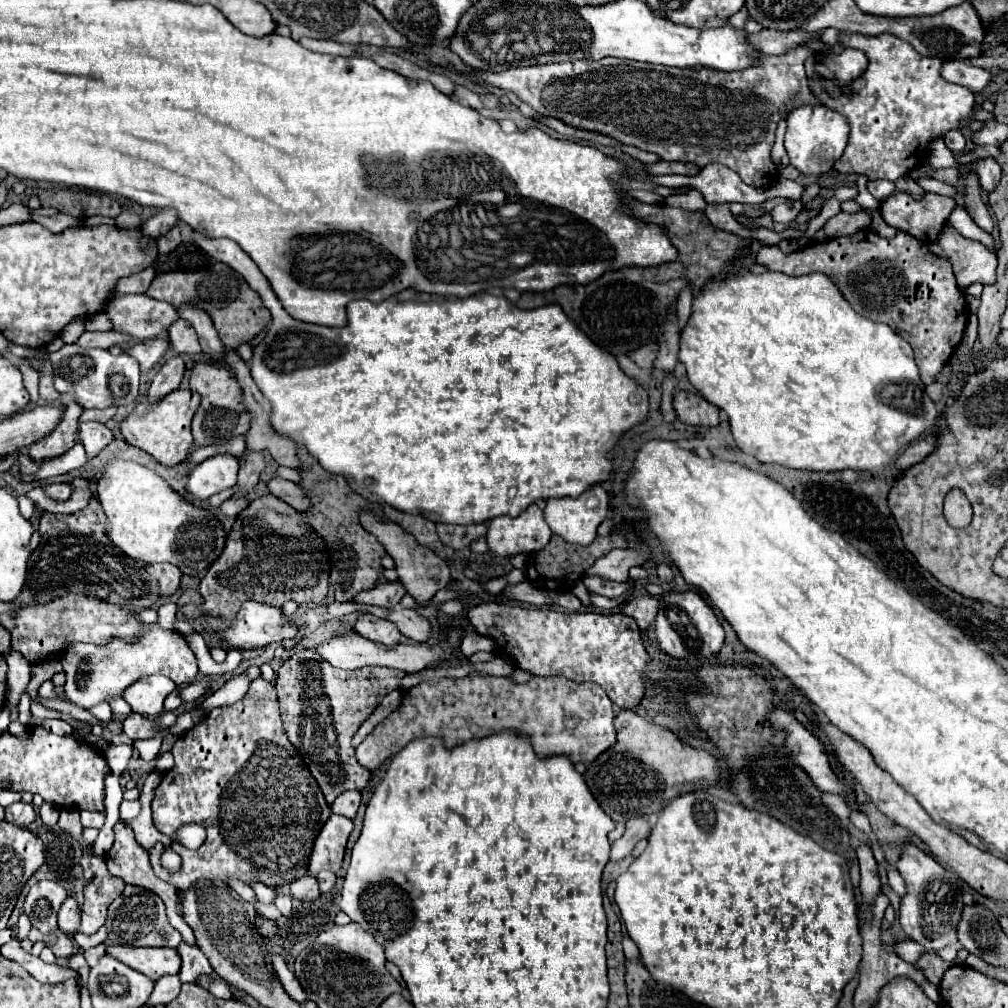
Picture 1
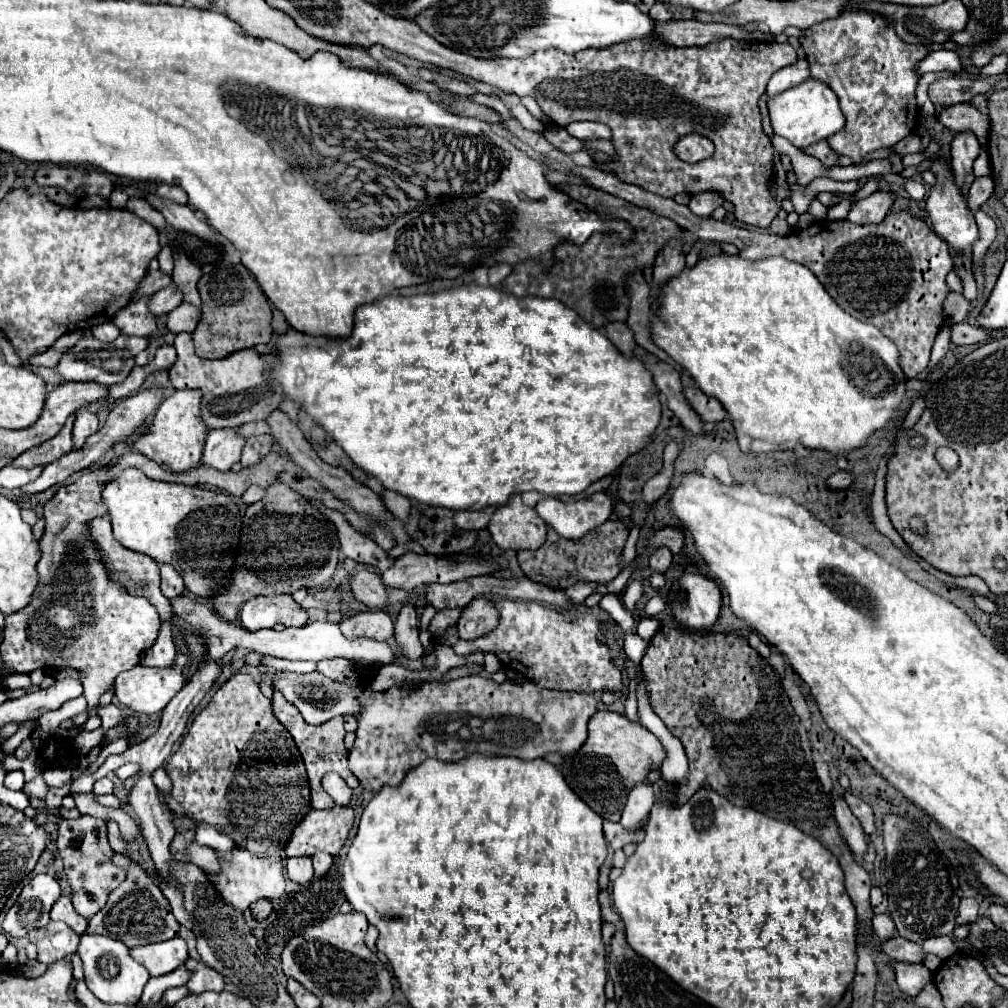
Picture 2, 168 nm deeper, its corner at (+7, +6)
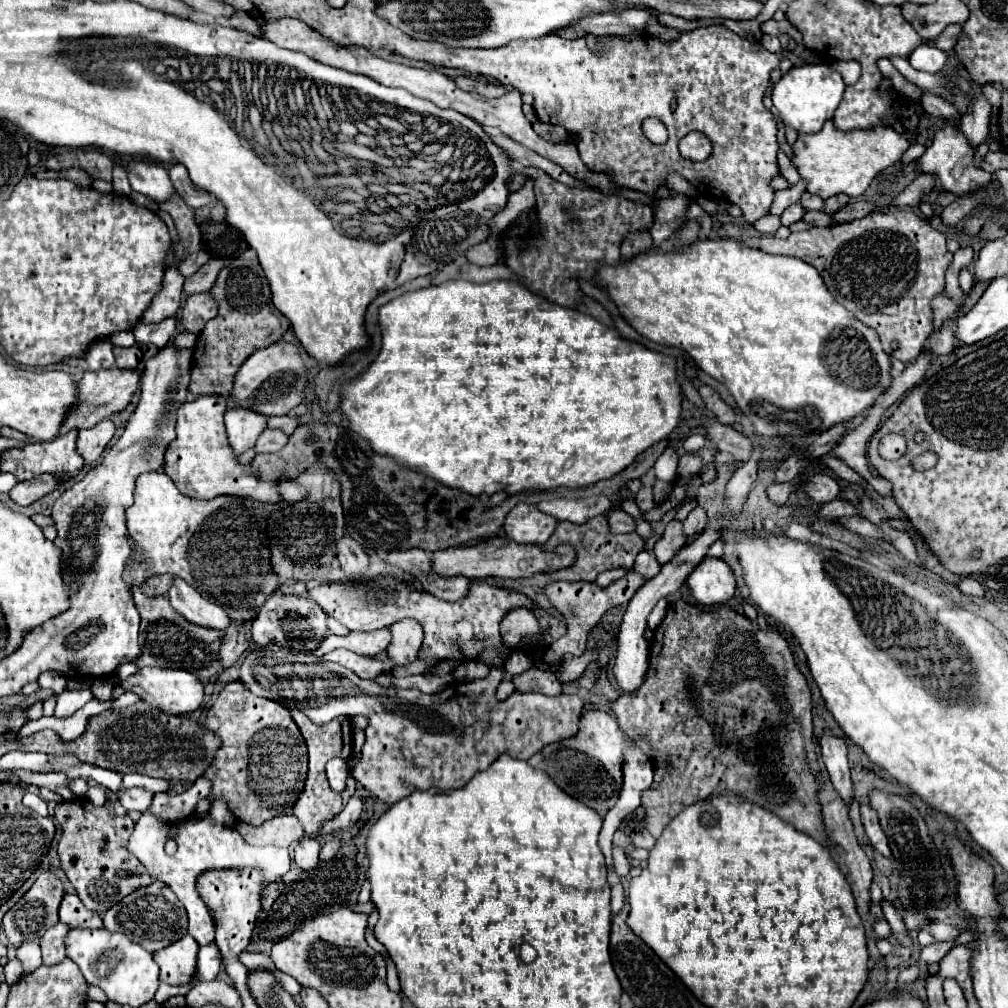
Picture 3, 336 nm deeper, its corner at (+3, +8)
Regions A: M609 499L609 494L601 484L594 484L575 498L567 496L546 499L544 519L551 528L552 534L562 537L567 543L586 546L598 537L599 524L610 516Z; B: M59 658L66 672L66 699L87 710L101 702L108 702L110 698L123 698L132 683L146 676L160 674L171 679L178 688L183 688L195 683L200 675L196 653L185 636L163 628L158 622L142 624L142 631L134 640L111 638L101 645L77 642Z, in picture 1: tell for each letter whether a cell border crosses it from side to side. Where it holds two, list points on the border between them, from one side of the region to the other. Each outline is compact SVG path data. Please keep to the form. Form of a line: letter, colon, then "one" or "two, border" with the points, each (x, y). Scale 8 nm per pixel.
A: one
B: one

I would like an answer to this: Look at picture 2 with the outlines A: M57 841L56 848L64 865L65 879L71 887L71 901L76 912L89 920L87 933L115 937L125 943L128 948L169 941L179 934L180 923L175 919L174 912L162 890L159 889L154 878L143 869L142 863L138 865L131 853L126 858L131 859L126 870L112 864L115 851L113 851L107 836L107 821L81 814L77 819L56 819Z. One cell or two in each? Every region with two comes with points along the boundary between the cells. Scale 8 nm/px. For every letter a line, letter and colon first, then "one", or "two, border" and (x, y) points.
A: two, border (127, 870), (126, 876), (109, 894), (105, 903), (88, 919)

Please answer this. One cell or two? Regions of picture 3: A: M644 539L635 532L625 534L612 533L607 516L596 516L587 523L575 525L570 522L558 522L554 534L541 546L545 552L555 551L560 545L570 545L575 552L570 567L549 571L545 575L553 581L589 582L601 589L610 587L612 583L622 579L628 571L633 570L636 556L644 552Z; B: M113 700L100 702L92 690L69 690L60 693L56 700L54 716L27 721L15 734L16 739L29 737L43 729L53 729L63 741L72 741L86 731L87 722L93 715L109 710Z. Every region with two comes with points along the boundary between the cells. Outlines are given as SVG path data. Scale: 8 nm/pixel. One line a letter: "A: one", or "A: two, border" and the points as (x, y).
A: two, border (626, 572), (623, 568), (614, 567), (603, 571), (594, 581)
B: two, border (93, 698), (68, 716), (62, 718), (54, 716)

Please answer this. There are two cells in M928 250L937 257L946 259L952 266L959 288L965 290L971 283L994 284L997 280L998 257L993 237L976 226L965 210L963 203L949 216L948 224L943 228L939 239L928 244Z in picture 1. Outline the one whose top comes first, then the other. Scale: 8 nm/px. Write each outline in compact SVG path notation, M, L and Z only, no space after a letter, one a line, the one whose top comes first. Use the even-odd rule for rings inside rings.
M963 203L960 204L956 210L949 216L948 225L955 229L955 232L959 232L960 235L966 237L967 239L979 241L982 245L987 247L988 251L997 254L997 249L995 249L995 243L993 243L993 237L990 233L984 232L979 226L976 226L973 222L972 217L965 210Z
M946 224L939 239L928 244L928 250L946 259L952 266L959 288L965 290L971 283L994 284L997 280L998 257L979 241L967 239Z

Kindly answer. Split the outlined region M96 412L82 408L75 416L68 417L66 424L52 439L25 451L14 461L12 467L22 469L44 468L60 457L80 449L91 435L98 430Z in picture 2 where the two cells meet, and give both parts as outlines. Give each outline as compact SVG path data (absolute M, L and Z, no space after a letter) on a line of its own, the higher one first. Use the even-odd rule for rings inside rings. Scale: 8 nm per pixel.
M90 407L79 410L79 413L75 415L72 430L74 449L82 448L85 441L91 435L95 435L98 430L97 421L96 412L92 412Z
M75 416L68 417L60 433L45 441L42 445L36 445L36 447L32 447L32 449L28 449L28 451L16 457L12 461L12 467L28 470L44 468L45 465L49 465L49 463L72 452L74 450L72 435L74 420Z

